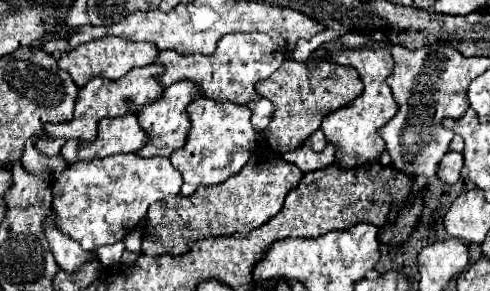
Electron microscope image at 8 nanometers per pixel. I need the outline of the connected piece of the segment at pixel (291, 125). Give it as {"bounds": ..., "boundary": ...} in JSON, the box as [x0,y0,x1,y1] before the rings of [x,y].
{"bounds":[255,48,363,154],"boundary":[[[317,48],[311,54],[311,60],[315,60],[317,66],[309,72],[307,62],[297,62],[293,58],[287,58],[273,76],[255,86],[255,90],[263,98],[271,100],[275,108],[273,122],[269,124],[269,130],[263,132],[263,136],[281,154],[299,148],[303,140],[307,140],[315,130],[321,128],[323,116],[347,106],[363,92],[363,82],[357,70],[351,66],[339,66],[329,62],[329,52],[325,48]]]}

